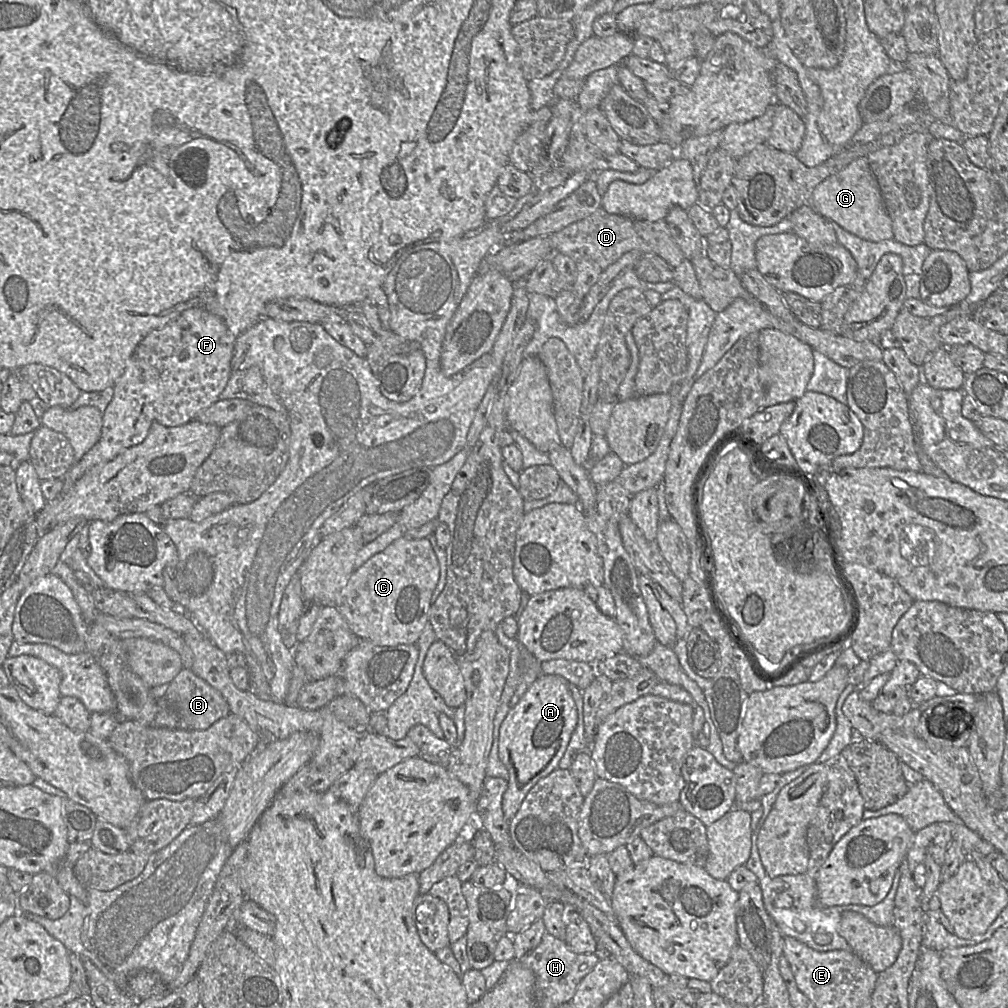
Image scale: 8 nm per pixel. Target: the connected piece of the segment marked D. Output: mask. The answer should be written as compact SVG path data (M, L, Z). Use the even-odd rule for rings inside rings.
M599 207L588 217L570 224L550 237L553 253L569 256L575 262L581 259L590 259L596 262L602 270L631 250L638 250L643 254L656 254L670 266L673 273L672 282L676 287L679 287L693 299L702 299L701 288L693 264L673 240L665 219L658 221L638 220L627 216L610 214L602 207Z

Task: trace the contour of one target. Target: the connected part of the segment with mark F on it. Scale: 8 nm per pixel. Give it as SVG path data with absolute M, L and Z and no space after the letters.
M200 307L188 308L162 328L149 332L136 347L126 364L124 373L114 385L113 399L103 412L99 441L63 475L62 492L56 498L47 500L45 506L37 513L39 534L43 534L50 528L61 497L88 470L113 459L126 448L143 442L153 421L166 427L181 426L196 419L200 412L220 400L219 396L231 375L231 360L236 339L237 336L229 331L220 317Z

